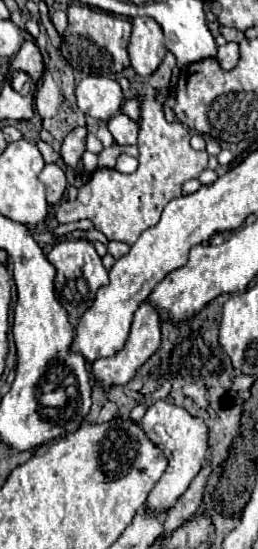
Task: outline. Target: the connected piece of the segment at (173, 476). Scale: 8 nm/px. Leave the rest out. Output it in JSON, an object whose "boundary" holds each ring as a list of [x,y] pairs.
{"boundary":[[[156,401],[152,407],[148,407],[148,411],[142,419],[142,429],[148,433],[148,437],[152,441],[156,441],[162,447],[162,451],[168,459],[166,471],[162,473],[162,477],[158,479],[158,483],[154,485],[154,489],[150,491],[148,501],[146,501],[148,509],[164,511],[176,503],[176,499],[188,489],[190,481],[202,469],[202,465],[206,461],[206,449],[208,449],[208,427],[204,425],[202,419],[190,415],[186,409],[170,405],[166,401]]]}

